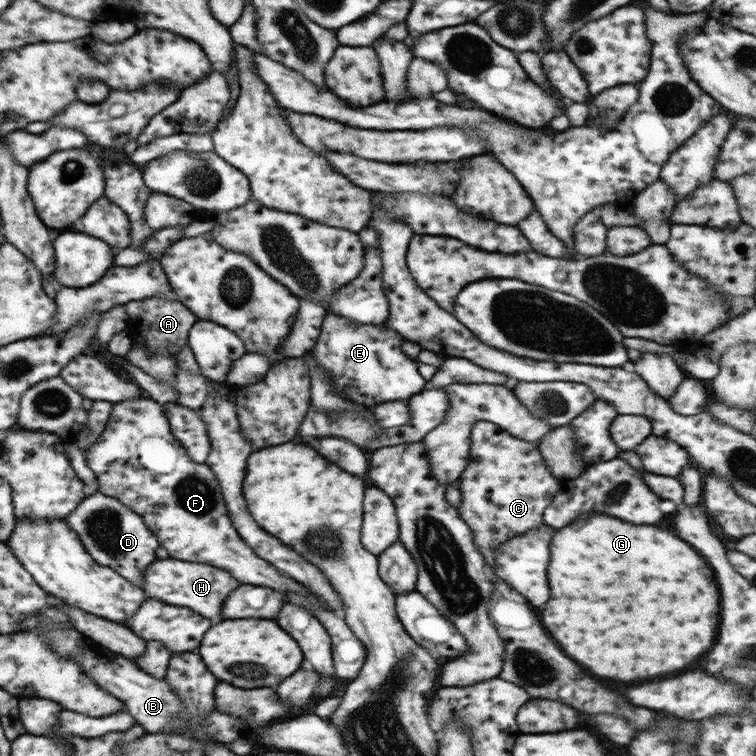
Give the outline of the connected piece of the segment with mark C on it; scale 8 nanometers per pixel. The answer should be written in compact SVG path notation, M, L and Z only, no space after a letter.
M476 422L472 426L470 438L470 462L455 485L462 491L462 506L458 506L458 512L474 533L474 545L486 557L487 564L493 570L496 547L500 543L542 525L544 509L559 491L559 480L548 470L537 445L514 438L497 424Z

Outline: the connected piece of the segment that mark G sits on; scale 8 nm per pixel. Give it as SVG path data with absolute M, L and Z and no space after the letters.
M580 516L552 538L552 560L548 566L548 580L550 580L550 600L546 608L542 610L542 624L544 628L554 636L554 640L562 646L564 652L568 652L570 658L584 664L590 672L602 676L602 678L614 678L622 682L636 682L636 680L652 680L662 678L668 672L680 672L694 662L698 662L714 644L716 632L720 626L720 590L714 578L714 572L708 568L708 564L698 556L690 544L676 538L670 532L658 530L654 526L634 526L624 524L622 520L610 518L610 516Z

